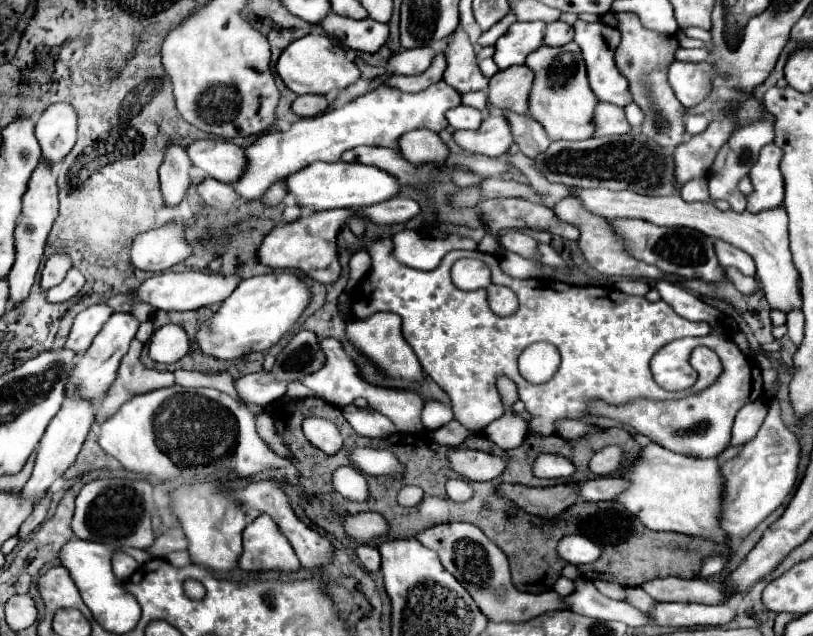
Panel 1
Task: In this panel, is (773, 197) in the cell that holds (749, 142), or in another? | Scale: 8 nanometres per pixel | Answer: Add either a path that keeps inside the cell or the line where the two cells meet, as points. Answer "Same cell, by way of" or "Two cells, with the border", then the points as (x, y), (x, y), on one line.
Two cells, with the border (748, 176), (750, 174), (751, 168), (755, 165), (755, 162), (757, 162), (758, 160), (760, 151), (767, 144), (774, 143)

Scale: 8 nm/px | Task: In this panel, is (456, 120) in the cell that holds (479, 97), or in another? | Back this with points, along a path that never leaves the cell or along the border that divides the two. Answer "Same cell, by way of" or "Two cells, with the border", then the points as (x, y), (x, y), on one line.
Two cells, with the border (462, 103), (466, 104), (467, 106), (472, 106), (474, 109), (480, 110), (482, 113), (485, 114)

